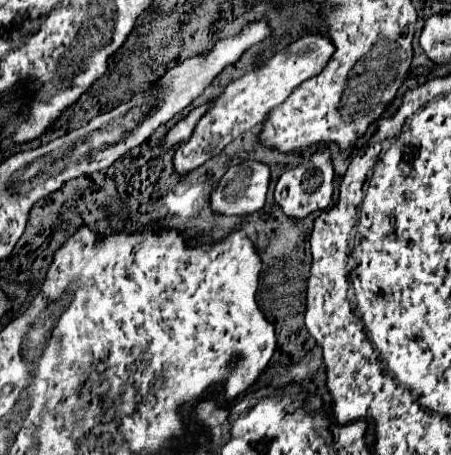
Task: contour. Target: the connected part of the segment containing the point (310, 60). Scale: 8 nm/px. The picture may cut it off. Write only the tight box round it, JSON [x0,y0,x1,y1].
[173,35,333,177]

